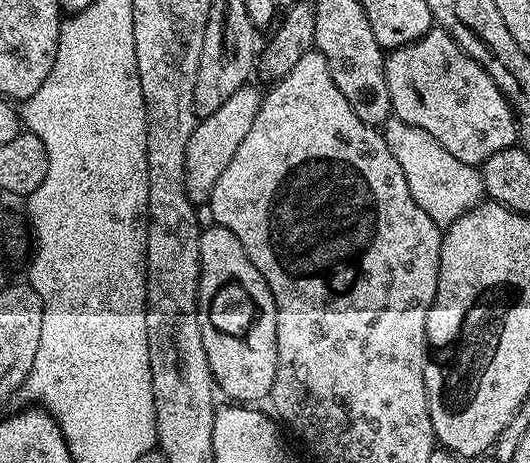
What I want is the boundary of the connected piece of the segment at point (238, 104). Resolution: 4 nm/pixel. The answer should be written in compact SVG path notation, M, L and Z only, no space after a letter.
M252 82L244 83L215 113L204 116L197 128L191 133L191 141L187 141L185 154L185 188L194 205L205 205L209 202L209 194L215 189L215 181L223 177L223 169L231 165L231 157L235 157L239 145L243 145L243 137L247 137L251 125L255 125L255 117L261 108L262 88L253 87Z

